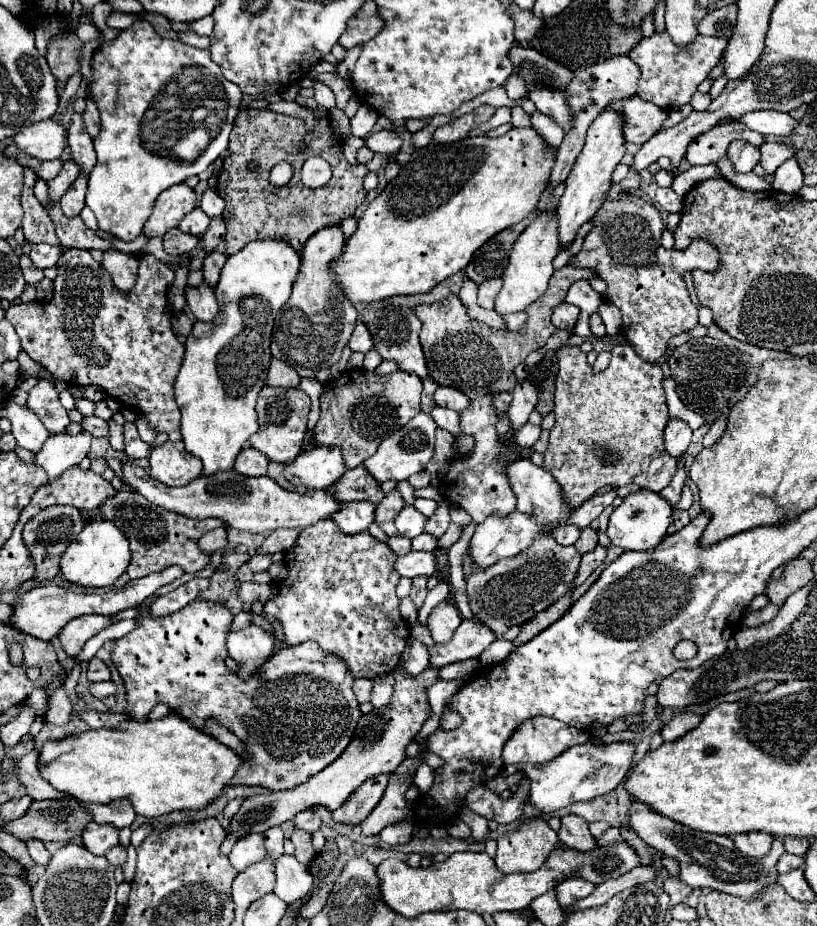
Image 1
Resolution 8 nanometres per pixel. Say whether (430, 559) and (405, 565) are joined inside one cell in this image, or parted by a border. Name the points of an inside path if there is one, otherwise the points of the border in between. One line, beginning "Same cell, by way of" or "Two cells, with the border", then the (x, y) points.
Same cell, by way of (418, 556)

